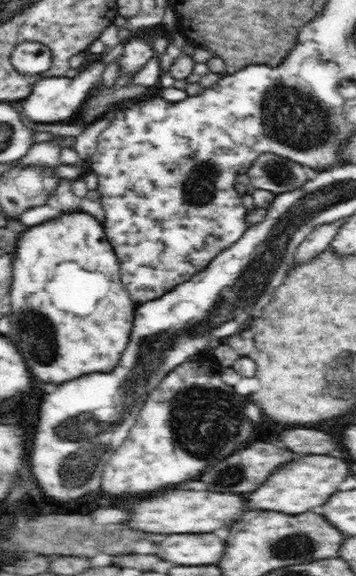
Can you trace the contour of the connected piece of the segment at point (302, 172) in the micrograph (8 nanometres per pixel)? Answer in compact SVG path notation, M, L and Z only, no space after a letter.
M266 153L248 167L248 177L255 189L282 194L303 187L310 179L308 171L310 169L300 163Z

